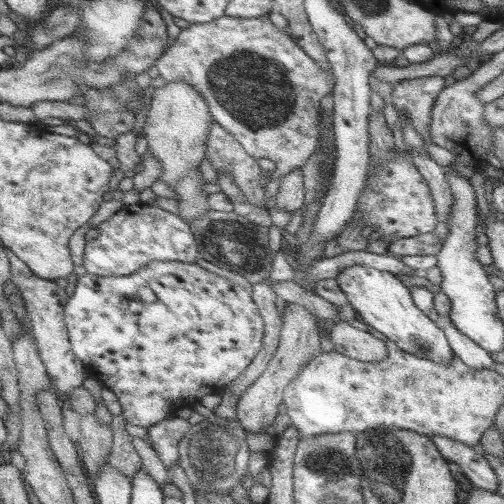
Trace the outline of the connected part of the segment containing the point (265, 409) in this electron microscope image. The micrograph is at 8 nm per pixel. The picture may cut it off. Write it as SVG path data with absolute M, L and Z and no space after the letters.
M287 303L281 309L282 324L279 343L262 374L243 392L236 407L239 424L250 432L271 432L271 425L279 414L278 406L288 383L298 374L310 359L321 352L318 320L299 304Z

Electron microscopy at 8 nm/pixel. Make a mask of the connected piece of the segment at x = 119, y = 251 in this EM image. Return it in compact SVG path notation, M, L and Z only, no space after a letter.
M144 203L124 206L114 216L100 223L98 236L85 244L83 266L96 277L128 277L155 260L194 264L198 243L191 225L182 217Z

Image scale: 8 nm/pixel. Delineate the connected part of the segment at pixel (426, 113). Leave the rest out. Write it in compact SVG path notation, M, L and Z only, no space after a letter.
M427 76L424 78L403 80L394 84L391 92L391 103L395 106L397 115L400 118L407 118L414 127L416 133L422 134L420 139L424 141L424 145L432 145L430 140L430 121L431 112L440 91L444 89L444 78L441 76Z

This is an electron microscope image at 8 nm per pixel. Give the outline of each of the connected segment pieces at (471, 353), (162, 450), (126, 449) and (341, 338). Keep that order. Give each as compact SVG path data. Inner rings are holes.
M449 319L449 323L446 326L443 326L442 330L446 335L453 354L466 364L468 368L486 370L494 366L490 353L478 346L478 343L470 340L470 337L458 332L457 327L451 323L451 319Z
M173 415L148 428L148 442L168 470L177 462L180 441L191 427L188 419Z
M122 414L113 415L110 426L112 428L112 446L107 456L107 463L132 479L141 469L140 455L133 450L132 436L126 431L126 419Z
M346 321L334 323L329 338L334 351L362 362L380 362L386 358L385 342L362 331Z

